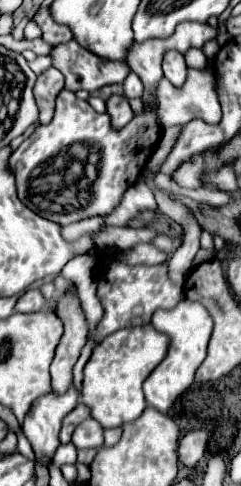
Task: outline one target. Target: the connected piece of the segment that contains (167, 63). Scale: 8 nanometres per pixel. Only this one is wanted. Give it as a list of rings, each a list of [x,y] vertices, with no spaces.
[[[168,51],[168,53],[164,55],[162,71],[164,71],[164,77],[166,77],[174,87],[182,87],[182,85],[186,83],[186,77],[188,77],[188,67],[186,67],[184,55],[180,55],[178,51]]]

